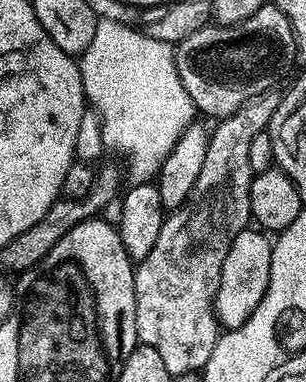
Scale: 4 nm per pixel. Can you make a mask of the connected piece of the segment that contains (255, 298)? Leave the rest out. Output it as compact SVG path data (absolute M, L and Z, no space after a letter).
M246 227L231 243L227 259L223 259L223 271L219 275L219 291L214 301L217 320L225 329L238 329L245 323L251 311L259 307L259 299L267 291L271 279L271 251L273 241L260 228Z

